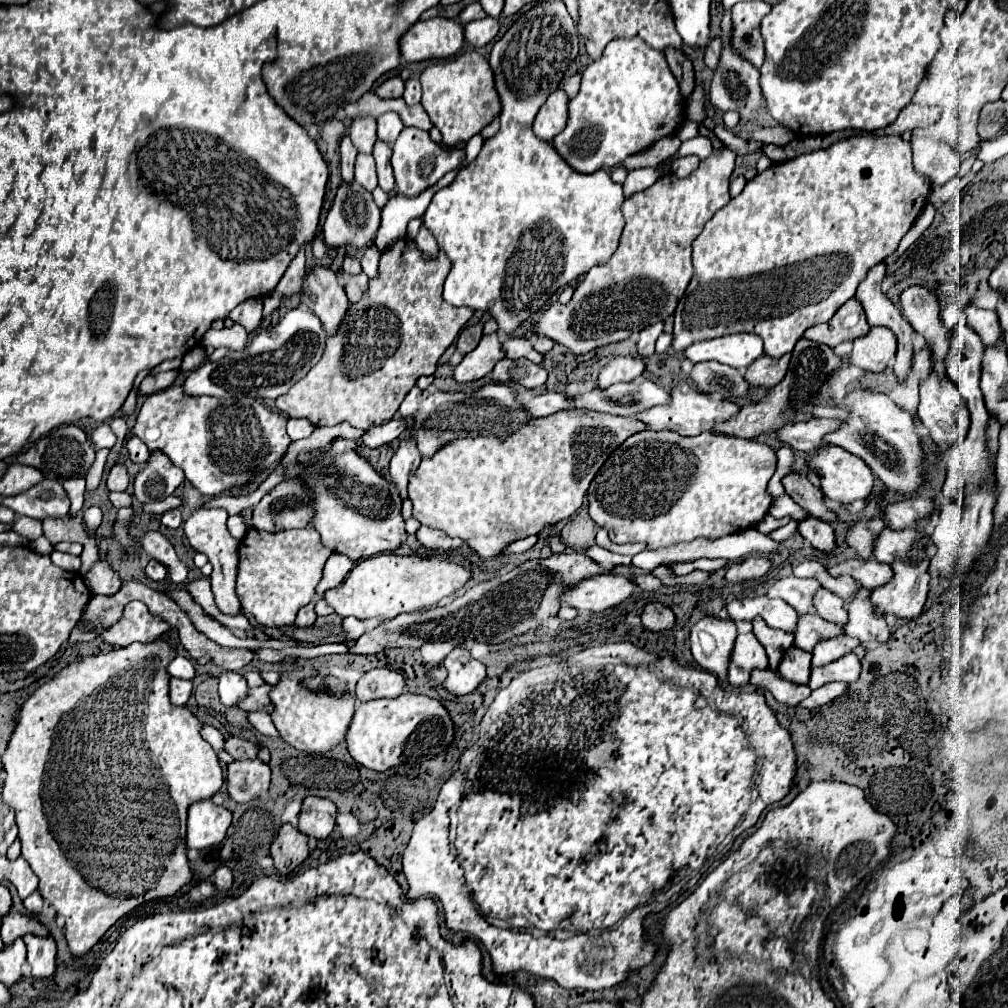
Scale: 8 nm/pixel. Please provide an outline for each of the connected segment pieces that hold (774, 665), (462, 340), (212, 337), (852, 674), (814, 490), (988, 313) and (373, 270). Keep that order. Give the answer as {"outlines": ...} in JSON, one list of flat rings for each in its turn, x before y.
{"outlines":[[[754,618,752,632,760,640,760,644,766,648,768,666,772,670,778,670,782,654,794,644,794,636,786,634,784,630,774,630,774,628,766,626,766,622,762,622,762,618]],[[478,322,478,324,474,324,474,326,466,326,466,328,460,332,458,340,456,340,456,350,458,350,460,354,472,352,472,350,478,346,480,338,482,338,482,330,484,330,484,324,482,324,482,322]],[[235,324,231,328,214,330,210,328,202,337,201,345,212,346,215,349,227,347,232,351,242,350,248,343,248,332,240,324]],[[850,652,826,666,812,666,808,686,814,690,814,688,820,688,822,684,834,682,834,680,848,684,848,682,854,682,858,676,860,676,860,662]],[[790,472,782,478,782,484,786,488,786,494,800,506,804,508,810,516,826,520,826,522,834,522,836,516,834,512,830,512,824,502,822,502,822,490,818,486,814,486,806,476,798,474,798,472]],[[966,306,964,312,968,318,968,326,974,328,986,344,994,344,996,340,1000,340,1004,336,994,310,978,310,974,306]],[[368,246,366,252,362,254,362,272,368,274,370,278,374,278,378,274,378,258,380,258,380,250,376,246]]]}

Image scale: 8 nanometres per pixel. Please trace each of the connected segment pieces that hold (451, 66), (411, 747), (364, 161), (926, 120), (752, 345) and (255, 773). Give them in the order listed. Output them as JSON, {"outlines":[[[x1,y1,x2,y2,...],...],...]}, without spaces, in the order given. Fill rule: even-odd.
{"outlines":[[[476,50,462,52,450,60,430,64,420,74,420,84,422,106,428,112,432,124,442,132,446,146,454,146,456,142,468,142,502,112,488,58,484,58]],[[404,692,398,698,378,698,358,706,346,732,350,756,376,772,384,772,402,762,424,762,446,750,454,740,454,726,440,700]],[[358,154,356,156,356,168,354,168,354,180,362,184,368,192,372,192,378,186,376,178,376,162,370,154]],[[908,104,900,116,896,118,896,122,892,122,890,126,886,126,884,130,876,132,876,134,904,134,906,130,914,130,914,128,926,128,932,122,936,122,940,118,940,108,938,106,920,106,920,104]],[[730,334,706,342,696,342,684,350,684,356,692,364,716,360,734,368,746,368,758,356,762,356,762,338,754,334]],[[260,758,234,760,226,770,226,790,238,804,258,798,258,794,270,786,270,768]]]}

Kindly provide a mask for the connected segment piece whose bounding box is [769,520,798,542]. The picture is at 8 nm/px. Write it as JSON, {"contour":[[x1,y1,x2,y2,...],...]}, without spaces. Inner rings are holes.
{"contour":[[791,520,786,526,776,529,769,537,774,541,781,542,792,537,795,533,798,533,798,522]]}

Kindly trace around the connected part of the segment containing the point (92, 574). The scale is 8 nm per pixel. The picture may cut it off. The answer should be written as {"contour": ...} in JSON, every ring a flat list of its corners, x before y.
{"contour":[[98,560,86,574,84,580,90,588,92,594,102,594,102,596,114,596,122,588,120,576,110,568,108,562]]}

